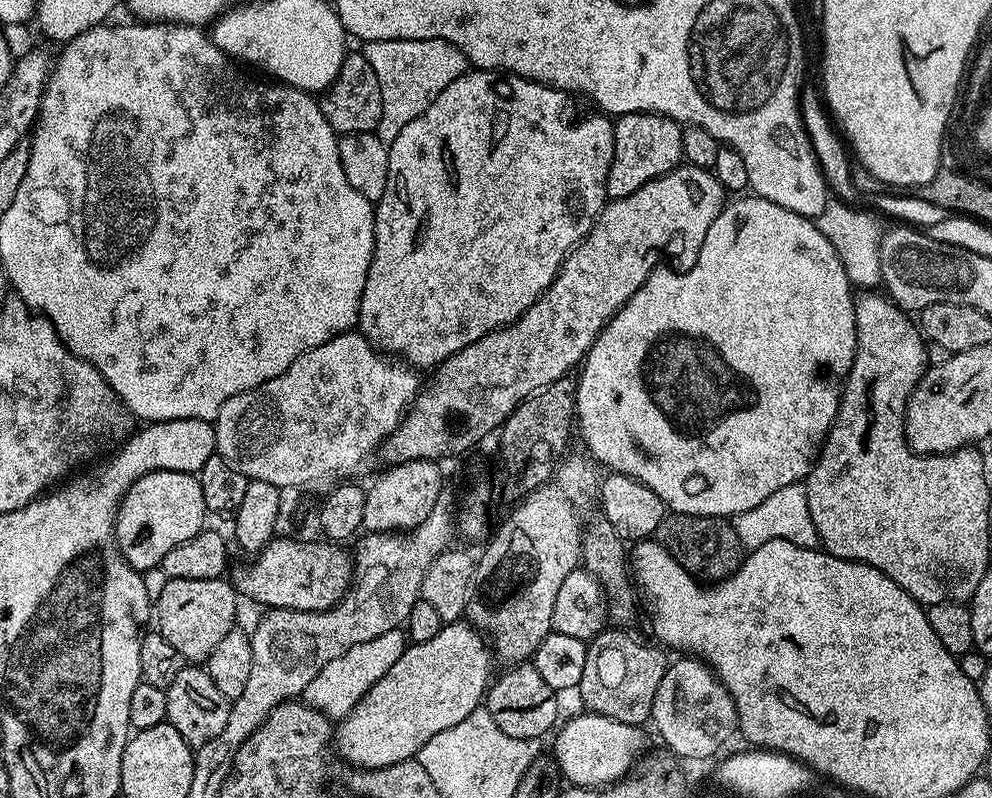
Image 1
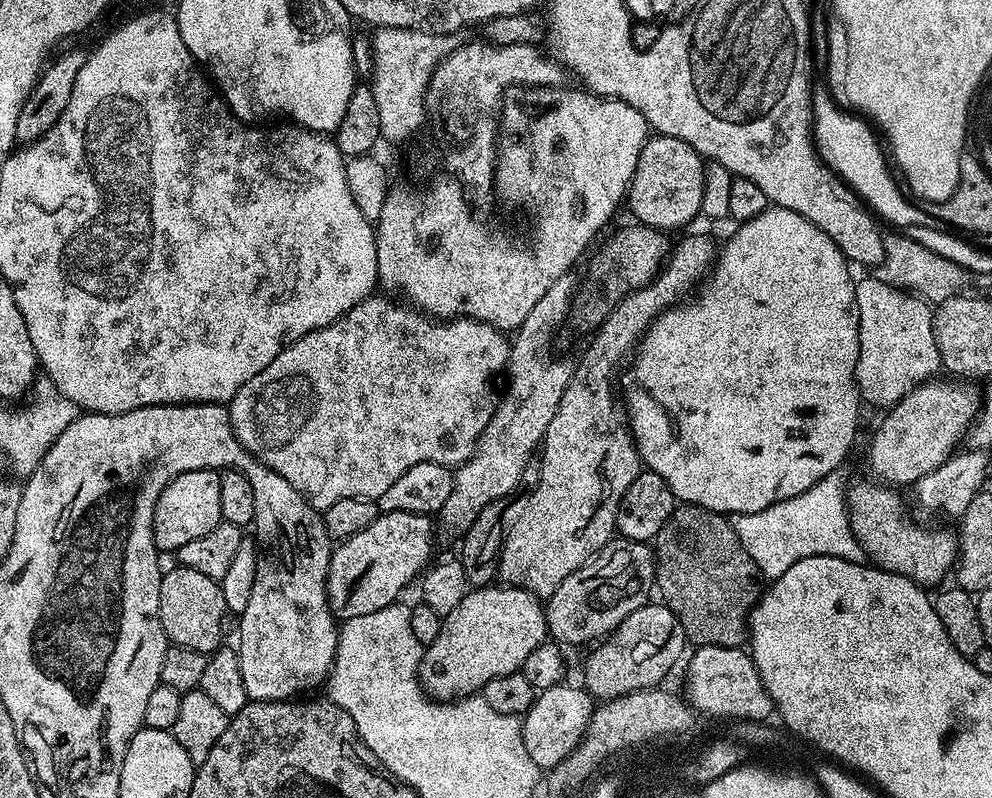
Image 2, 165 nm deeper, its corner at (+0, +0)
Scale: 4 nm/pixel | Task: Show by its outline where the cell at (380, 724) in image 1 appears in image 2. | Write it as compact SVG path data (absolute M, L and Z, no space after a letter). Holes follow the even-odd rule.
M494 587L470 590L466 598L462 598L462 602L458 602L458 606L454 606L454 610L441 619L438 638L425 647L424 656L420 659L420 683L429 697L440 702L451 702L479 693L494 678L521 671L526 658L549 639L548 618L541 597L527 592L525 588Z

